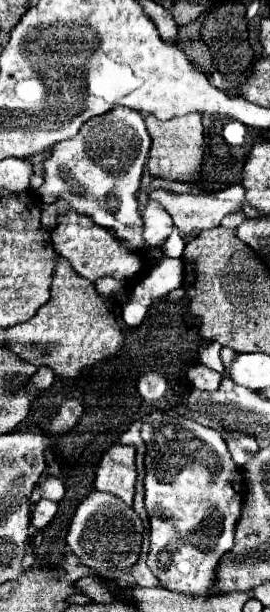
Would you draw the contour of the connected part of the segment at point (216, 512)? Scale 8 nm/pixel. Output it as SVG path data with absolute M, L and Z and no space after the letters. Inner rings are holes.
M155 411L145 417L141 435L147 445L145 507L151 521L151 551L147 565L159 577L165 589L187 595L209 595L209 587L215 583L217 563L223 553L231 549L235 539L235 525L245 497L243 473L239 467L235 467L223 433L185 419L175 411Z

